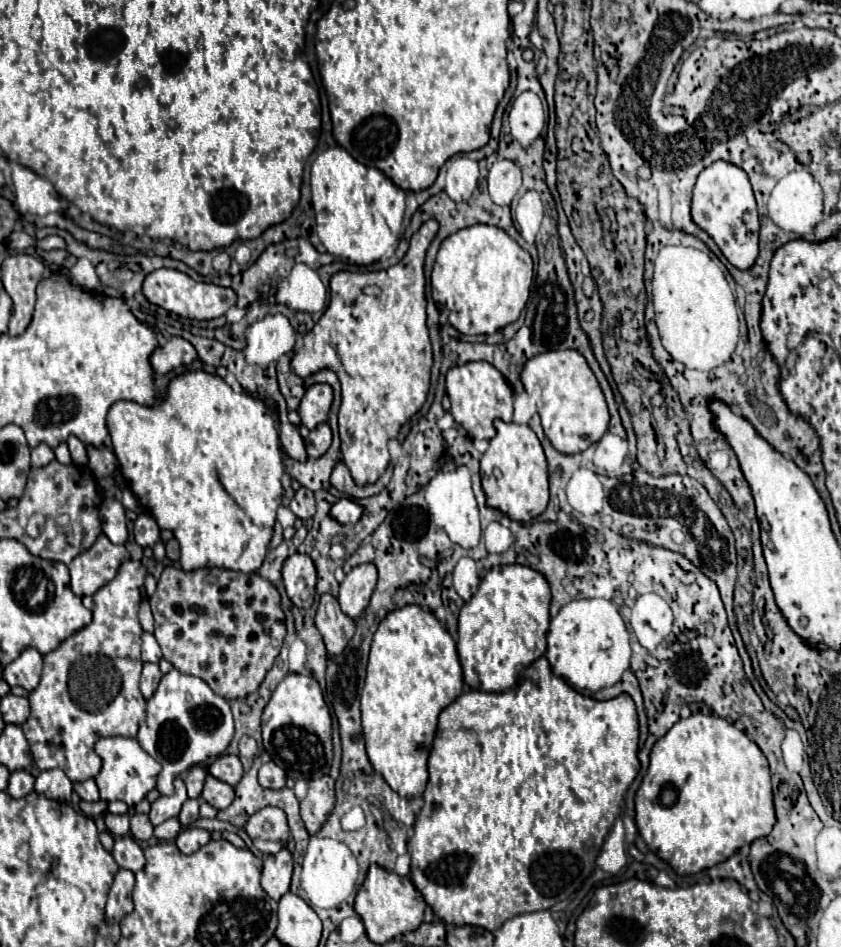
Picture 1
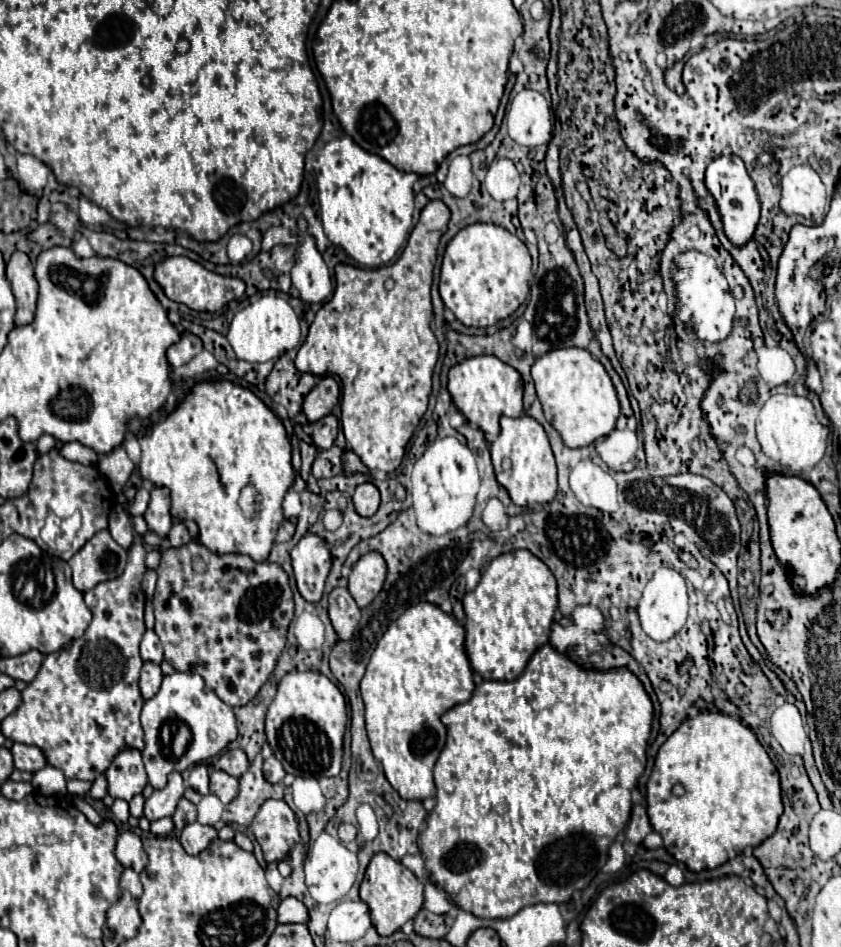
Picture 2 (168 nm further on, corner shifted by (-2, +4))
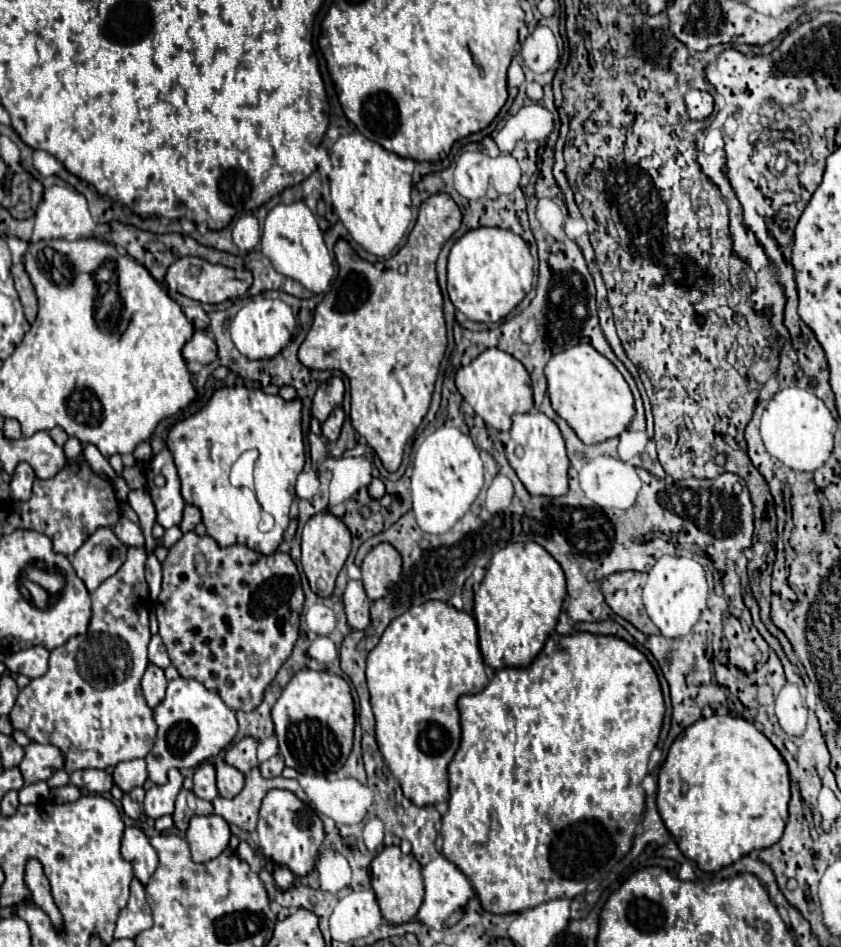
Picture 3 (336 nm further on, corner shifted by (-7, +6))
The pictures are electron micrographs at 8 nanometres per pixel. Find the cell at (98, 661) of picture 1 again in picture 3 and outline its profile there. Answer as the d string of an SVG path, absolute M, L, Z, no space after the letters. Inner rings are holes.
M129 547L127 561L121 569L107 577L91 593L91 623L83 639L67 643L51 651L49 671L33 679L25 689L19 691L13 711L9 713L13 729L23 731L35 743L51 743L59 747L65 755L65 771L75 769L107 769L115 767L119 761L129 761L145 757L153 743L157 725L153 721L153 711L147 707L141 693L141 677L149 665L147 645L149 633L149 589L145 581L145 547Z

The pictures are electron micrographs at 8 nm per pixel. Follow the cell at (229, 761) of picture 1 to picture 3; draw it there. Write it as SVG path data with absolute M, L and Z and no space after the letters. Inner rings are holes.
M243 737L239 743L235 743L227 751L225 761L229 765L233 765L235 769L239 769L241 773L247 773L247 771L251 771L253 767L259 765L259 761L257 761L257 745L259 745L259 741L255 737Z

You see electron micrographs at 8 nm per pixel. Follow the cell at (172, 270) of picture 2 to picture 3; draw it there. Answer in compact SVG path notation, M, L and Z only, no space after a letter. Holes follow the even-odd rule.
M181 257L175 261L165 275L169 289L201 303L221 303L231 297L243 297L253 283L253 275L247 269L231 269L225 265L213 265L201 257Z

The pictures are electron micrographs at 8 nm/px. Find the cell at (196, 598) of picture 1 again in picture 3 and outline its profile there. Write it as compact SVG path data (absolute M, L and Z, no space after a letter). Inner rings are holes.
M189 531L169 549L167 559L163 561L163 583L161 583L161 593L157 599L155 613L157 613L157 621L159 621L159 635L169 651L171 665L179 671L179 675L185 679L197 679L203 685L207 685L207 689L217 691L219 697L225 701L225 705L235 711L253 711L263 701L263 693L265 693L267 685L275 679L279 667L287 661L287 657L293 651L293 645L299 637L299 617L303 611L303 601L305 601L305 595L301 589L301 577L299 577L299 571L297 571L293 559L287 553L275 551L273 555L263 555L263 553L257 553L257 551L245 547L245 545L219 547L213 537L209 537L209 535L199 537L197 533Z

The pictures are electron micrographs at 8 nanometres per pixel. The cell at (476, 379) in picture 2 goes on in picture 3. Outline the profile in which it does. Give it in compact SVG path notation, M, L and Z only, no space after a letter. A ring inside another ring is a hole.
M485 349L477 359L473 359L467 367L461 367L455 377L457 389L463 399L475 409L475 413L485 421L485 425L497 431L511 429L511 415L527 413L533 409L533 391L531 379L521 361L501 349Z

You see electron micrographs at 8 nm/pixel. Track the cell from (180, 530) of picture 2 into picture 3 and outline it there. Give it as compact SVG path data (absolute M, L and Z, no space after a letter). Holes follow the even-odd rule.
M187 505L183 511L183 521L179 527L183 533L187 533L187 531L193 531L199 521L201 521L201 511L195 505Z

